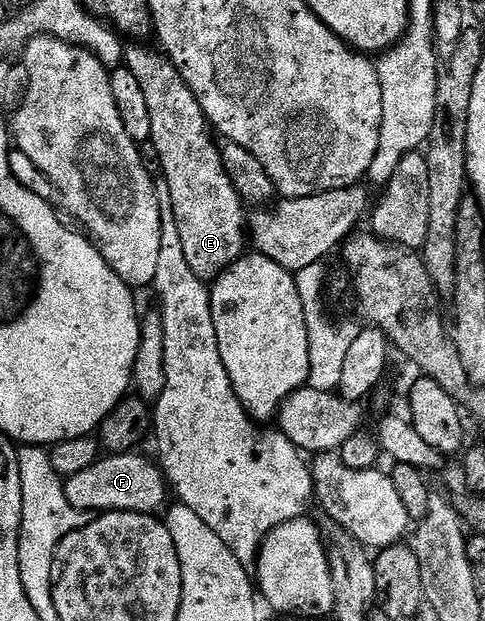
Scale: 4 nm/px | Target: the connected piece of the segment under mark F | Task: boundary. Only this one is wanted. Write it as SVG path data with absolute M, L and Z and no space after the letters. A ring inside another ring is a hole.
M131 452L102 456L96 464L92 464L92 468L84 468L84 472L76 472L76 476L65 479L68 502L73 508L80 510L95 512L127 510L137 514L157 515L167 505L166 475L162 473L157 461L150 459L149 462L140 455L141 453Z

